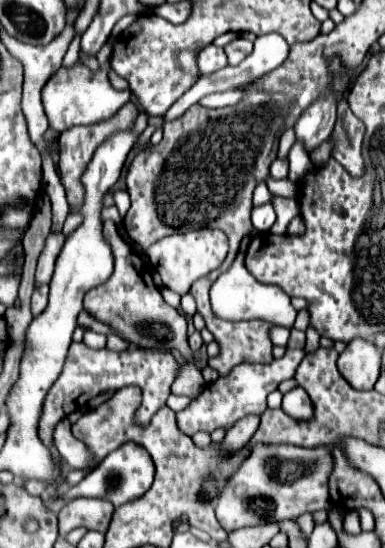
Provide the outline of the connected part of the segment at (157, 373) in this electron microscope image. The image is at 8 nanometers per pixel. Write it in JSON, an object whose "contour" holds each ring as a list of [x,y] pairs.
{"contour":[[[74,343],[68,349],[68,357],[64,363],[64,369],[56,383],[50,387],[44,405],[42,415],[38,421],[38,437],[52,449],[52,457],[60,461],[60,455],[56,453],[56,447],[52,445],[52,429],[58,421],[62,421],[66,415],[76,411],[76,405],[86,405],[92,397],[98,393],[104,393],[108,389],[120,389],[126,385],[140,385],[144,393],[144,404],[135,414],[135,421],[139,425],[147,425],[152,413],[156,413],[162,405],[166,405],[166,399],[170,395],[170,387],[176,381],[180,371],[180,363],[174,359],[168,351],[144,351],[144,349],[126,349],[126,351],[110,351],[110,349],[90,349],[84,343]]]}

